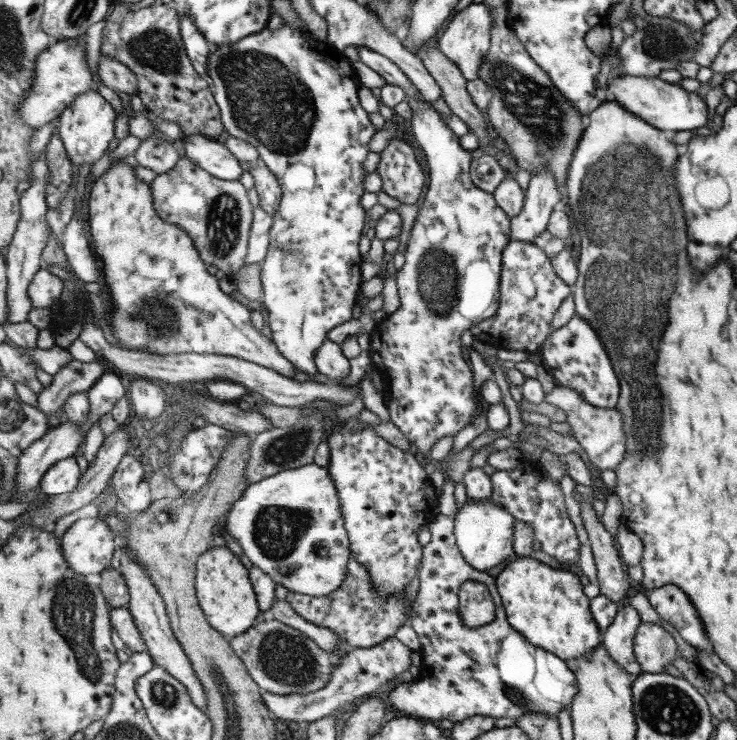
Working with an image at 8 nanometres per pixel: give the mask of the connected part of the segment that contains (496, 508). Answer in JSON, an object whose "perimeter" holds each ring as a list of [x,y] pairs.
{"perimeter":[[[468,499],[456,516],[456,542],[465,561],[479,571],[491,571],[503,561],[509,561],[515,554],[515,524],[517,519],[499,501]]]}

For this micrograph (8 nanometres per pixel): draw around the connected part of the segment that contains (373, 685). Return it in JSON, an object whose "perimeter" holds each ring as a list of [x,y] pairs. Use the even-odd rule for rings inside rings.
{"perimeter":[[[397,637],[385,640],[384,643],[372,646],[372,648],[352,648],[342,664],[333,670],[331,681],[327,683],[325,688],[307,694],[292,695],[278,695],[264,691],[262,694],[263,700],[268,704],[273,717],[311,723],[329,716],[335,710],[336,712],[342,710],[341,708],[344,708],[344,706],[353,708],[359,702],[377,692],[385,682],[399,678],[400,674],[413,666],[413,652]]]}

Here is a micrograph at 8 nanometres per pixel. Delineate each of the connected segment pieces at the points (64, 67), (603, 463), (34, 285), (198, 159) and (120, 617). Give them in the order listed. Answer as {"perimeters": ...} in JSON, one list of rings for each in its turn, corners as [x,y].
{"perimeters":[[[[71,39],[54,41],[49,48],[41,52],[36,61],[36,79],[33,80],[33,87],[16,110],[18,116],[24,119],[23,124],[29,124],[29,128],[37,130],[49,122],[59,120],[77,96],[95,88],[93,74],[86,69],[85,59],[82,48]]],[[[557,384],[545,394],[544,401],[563,409],[569,415],[568,424],[574,433],[574,438],[599,472],[615,471],[625,460],[628,452],[627,433],[625,433],[625,415],[620,409],[597,407],[581,396],[580,392]]],[[[45,267],[35,274],[28,288],[28,295],[37,308],[52,308],[65,290],[65,282]]],[[[186,135],[175,140],[183,156],[217,179],[239,181],[243,176],[241,161],[227,148],[222,139],[203,135]]],[[[111,605],[111,624],[117,635],[131,653],[148,651],[147,642],[143,640],[131,610],[126,607],[113,607]]]]}

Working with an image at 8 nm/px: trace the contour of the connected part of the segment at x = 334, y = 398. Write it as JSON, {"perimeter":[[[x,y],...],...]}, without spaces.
{"perimeter":[[[96,323],[83,326],[79,336],[83,343],[93,351],[97,351],[103,358],[109,360],[115,370],[126,372],[135,377],[147,377],[160,383],[177,384],[178,382],[197,382],[198,380],[212,381],[215,378],[223,378],[224,381],[233,381],[245,385],[252,393],[257,392],[263,398],[272,403],[286,407],[301,407],[315,402],[315,400],[327,400],[329,403],[343,406],[350,405],[361,396],[361,386],[340,385],[332,383],[317,383],[316,381],[297,382],[279,374],[272,368],[236,357],[214,355],[211,353],[184,352],[171,355],[159,355],[147,351],[136,351],[119,345],[113,345],[105,340],[105,332]]]}

